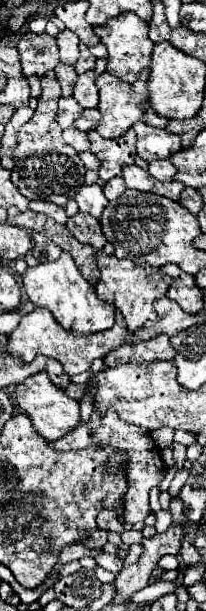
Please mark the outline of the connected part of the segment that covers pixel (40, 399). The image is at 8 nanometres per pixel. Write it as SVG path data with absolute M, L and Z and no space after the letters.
M36 373L32 377L28 377L26 381L22 381L20 385L16 385L16 401L18 405L28 413L28 417L34 423L34 429L46 439L46 441L56 441L62 435L70 433L74 427L78 427L80 423L79 404L76 399L68 397L62 389L58 389L50 377L46 373Z

